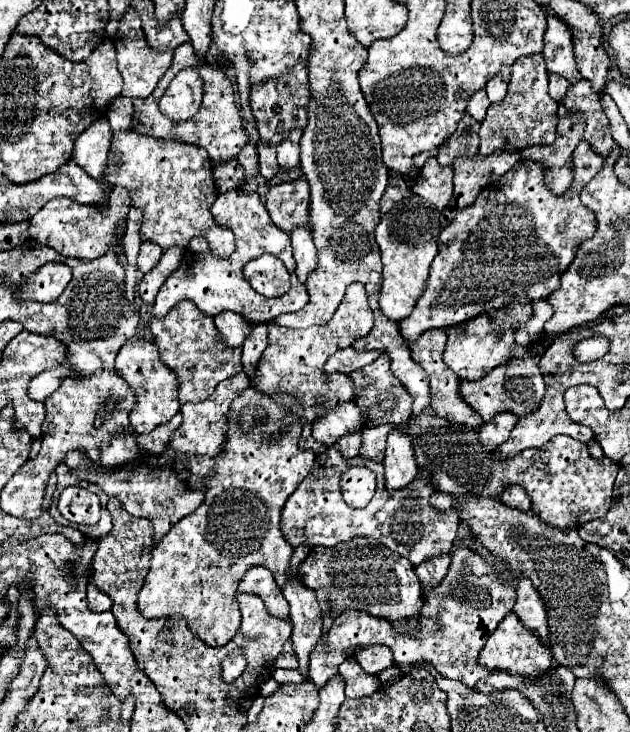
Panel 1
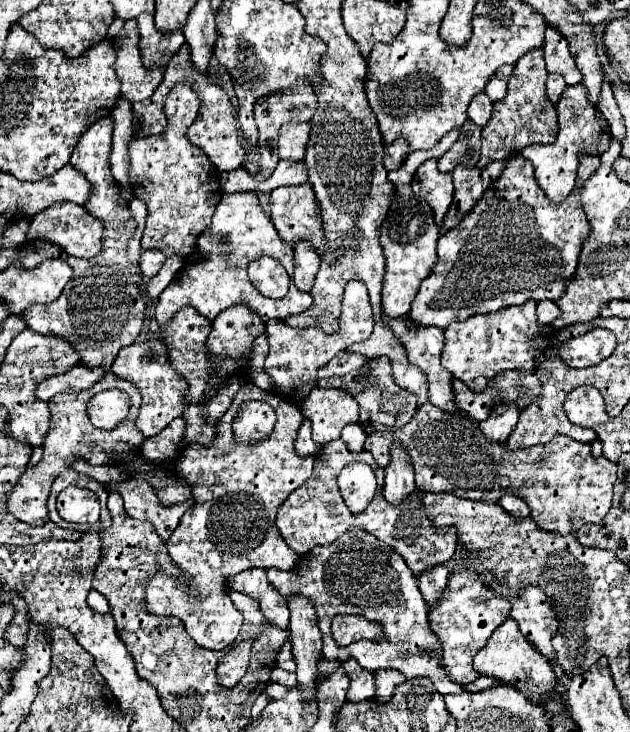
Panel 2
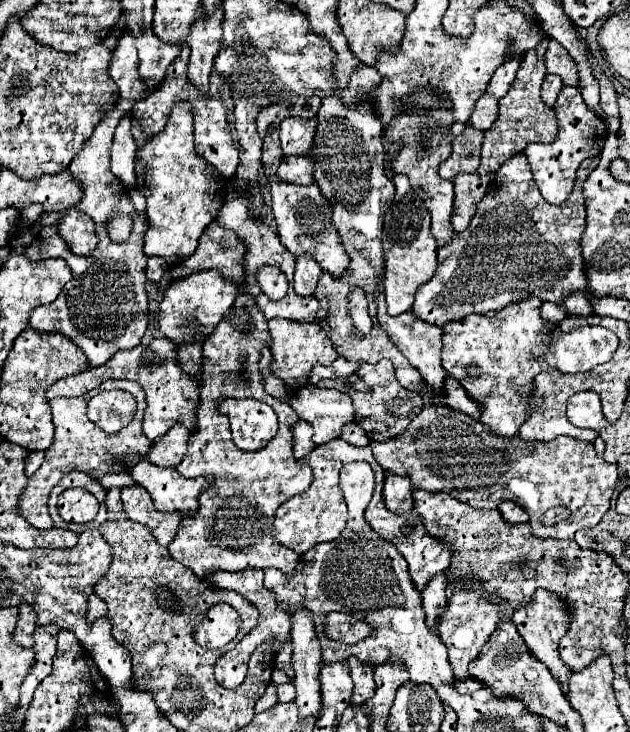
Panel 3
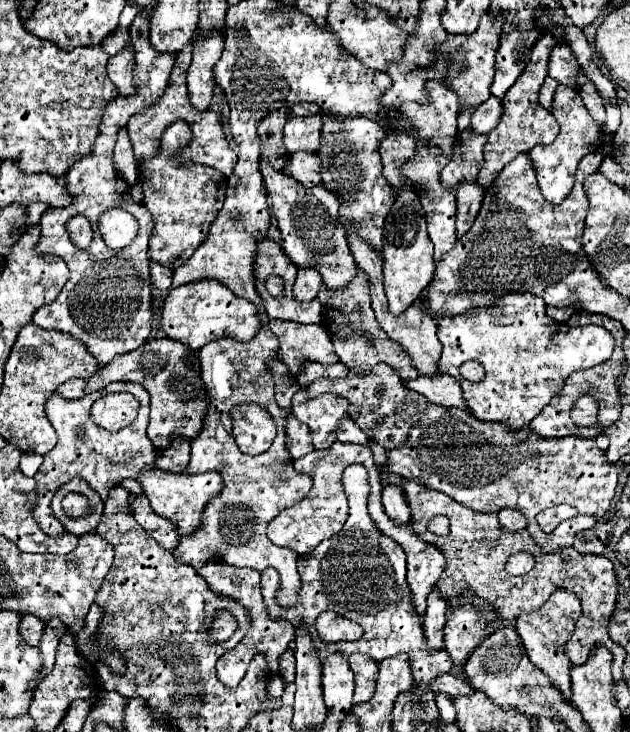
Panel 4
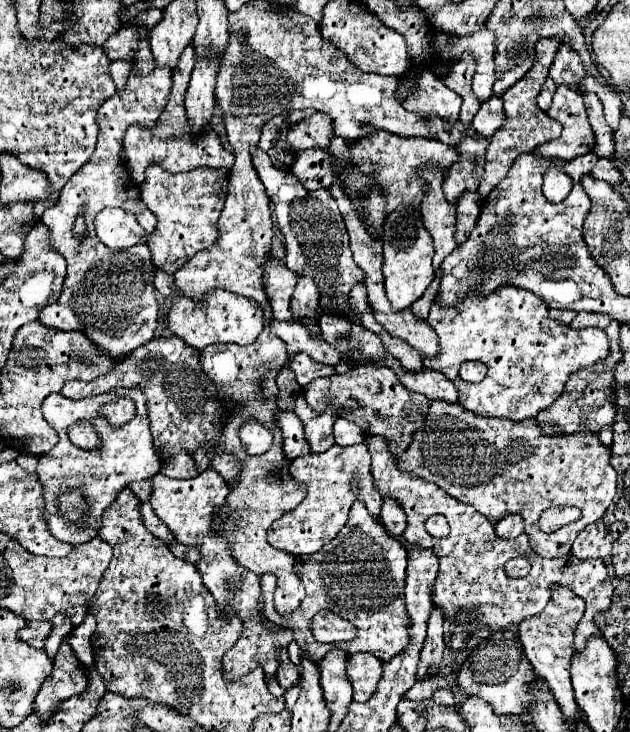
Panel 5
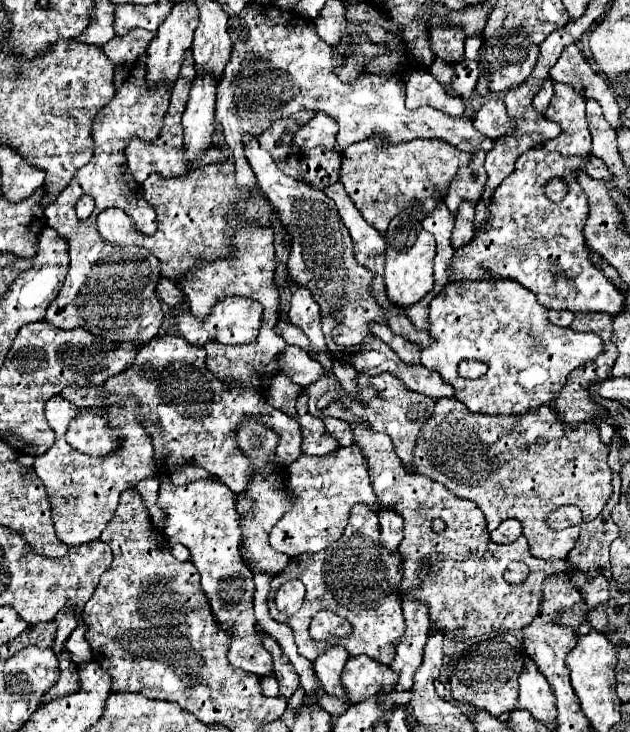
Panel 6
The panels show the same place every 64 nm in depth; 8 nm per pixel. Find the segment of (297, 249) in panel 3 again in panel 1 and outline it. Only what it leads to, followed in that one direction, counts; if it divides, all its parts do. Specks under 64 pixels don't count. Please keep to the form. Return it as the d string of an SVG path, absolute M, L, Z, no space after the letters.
M304 178L280 182L268 188L266 210L272 222L290 232L296 224L310 228L308 224L308 182Z

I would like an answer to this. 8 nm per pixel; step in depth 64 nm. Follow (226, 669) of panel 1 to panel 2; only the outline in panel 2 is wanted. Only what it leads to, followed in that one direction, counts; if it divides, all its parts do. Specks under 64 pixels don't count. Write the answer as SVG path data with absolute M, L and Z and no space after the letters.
M252 640L240 642L222 656L222 660L218 664L218 682L222 686L232 688L242 680L242 676L244 676L244 672L248 668L250 646L252 646Z

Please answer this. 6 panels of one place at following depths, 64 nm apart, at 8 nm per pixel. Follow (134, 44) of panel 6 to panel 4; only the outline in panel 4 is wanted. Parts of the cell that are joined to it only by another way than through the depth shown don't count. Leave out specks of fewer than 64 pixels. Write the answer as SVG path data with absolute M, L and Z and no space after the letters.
M116 28L104 42L102 42L102 48L114 56L114 52L120 52L126 44L130 44L130 32L128 28Z

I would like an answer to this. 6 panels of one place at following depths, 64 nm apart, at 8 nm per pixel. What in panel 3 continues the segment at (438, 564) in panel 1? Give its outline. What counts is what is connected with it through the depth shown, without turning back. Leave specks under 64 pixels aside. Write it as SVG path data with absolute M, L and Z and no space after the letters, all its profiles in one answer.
M438 572L422 588L422 598L424 598L424 610L426 610L428 628L432 628L434 634L438 634L436 632L436 616L444 610L444 604L448 602L448 598L446 598L446 584L448 584L446 572Z

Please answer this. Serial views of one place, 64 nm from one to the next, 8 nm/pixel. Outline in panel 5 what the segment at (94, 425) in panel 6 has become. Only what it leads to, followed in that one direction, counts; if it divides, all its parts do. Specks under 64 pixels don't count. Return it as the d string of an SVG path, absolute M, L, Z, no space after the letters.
M86 422L74 424L74 426L70 428L70 440L72 440L76 446L80 446L80 448L88 448L88 450L94 448L94 446L98 444L94 428L92 428L90 424L86 424Z

